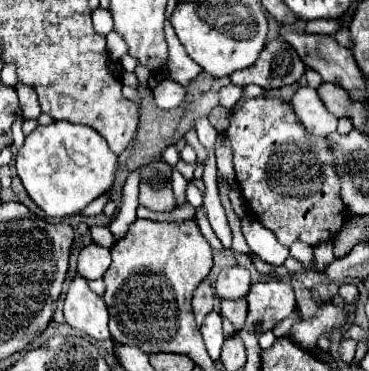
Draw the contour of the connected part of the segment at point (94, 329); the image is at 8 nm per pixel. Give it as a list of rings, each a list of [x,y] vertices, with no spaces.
[[[83,276],[73,278],[63,304],[63,314],[71,328],[87,332],[95,340],[107,340],[111,336],[107,328],[107,306],[101,296],[89,290],[87,280]]]

